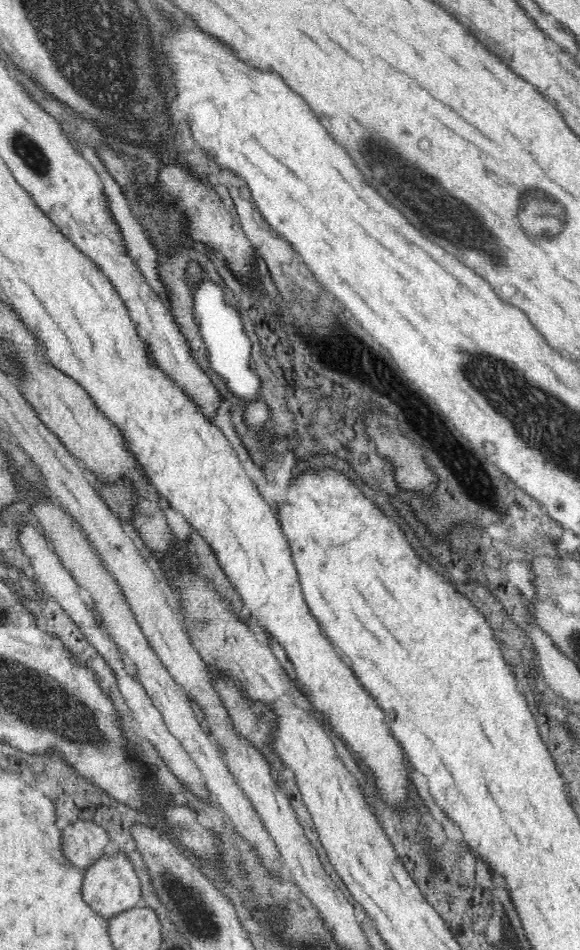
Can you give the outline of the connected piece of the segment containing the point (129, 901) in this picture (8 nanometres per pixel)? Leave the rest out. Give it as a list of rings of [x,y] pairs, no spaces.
[[[116,853],[110,857],[100,857],[83,872],[84,902],[92,907],[102,918],[112,918],[125,910],[131,909],[142,898],[146,889],[144,875],[134,870],[134,866],[124,853]]]

